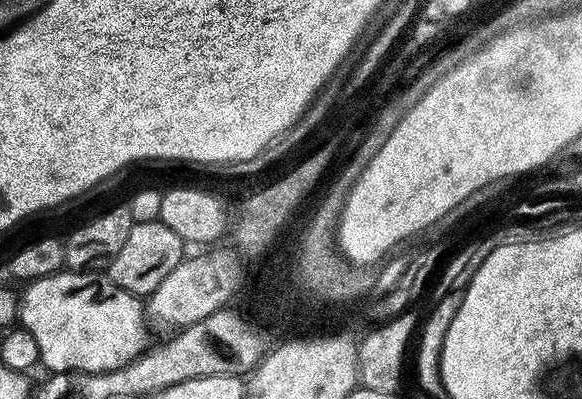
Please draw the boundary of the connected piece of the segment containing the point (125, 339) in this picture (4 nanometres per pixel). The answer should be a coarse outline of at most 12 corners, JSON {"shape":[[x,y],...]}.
{"shape":[[98,270],[29,281],[18,320],[51,373],[147,351],[143,301]]}

